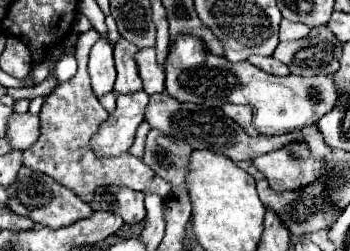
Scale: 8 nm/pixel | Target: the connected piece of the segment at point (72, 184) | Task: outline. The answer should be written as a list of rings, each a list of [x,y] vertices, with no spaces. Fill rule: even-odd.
[[[95,29],[79,35],[79,41],[75,45],[75,57],[79,63],[77,75],[65,83],[59,83],[57,89],[51,95],[47,95],[45,105],[41,107],[41,115],[39,115],[41,137],[37,139],[35,145],[23,151],[25,153],[23,165],[33,171],[41,171],[53,177],[59,185],[69,187],[83,201],[93,201],[93,193],[101,185],[125,185],[141,193],[157,193],[161,197],[167,197],[173,189],[171,183],[163,181],[139,157],[131,155],[129,151],[119,157],[97,157],[89,145],[99,125],[109,117],[109,113],[101,107],[97,97],[93,97],[91,85],[89,85],[89,73],[87,73],[89,51],[97,39],[99,39],[99,33]]]

